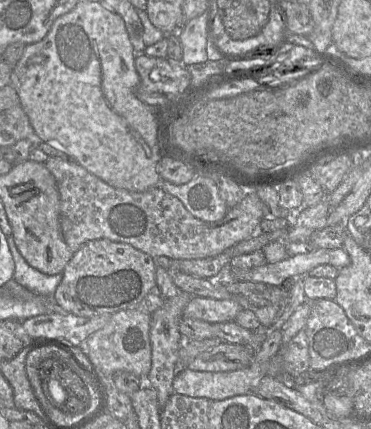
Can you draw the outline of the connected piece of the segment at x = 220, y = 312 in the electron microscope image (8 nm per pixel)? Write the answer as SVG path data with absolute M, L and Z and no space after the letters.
M192 297L182 312L182 317L198 319L210 324L234 321L243 310L234 299L217 300L205 297Z

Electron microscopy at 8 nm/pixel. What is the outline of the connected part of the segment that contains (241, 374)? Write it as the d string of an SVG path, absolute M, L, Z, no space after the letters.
M274 331L255 353L252 363L241 370L223 372L201 372L184 369L173 379L174 393L196 398L207 398L210 401L225 400L238 395L251 393L257 387L260 379L266 375L268 362L282 346L282 331Z

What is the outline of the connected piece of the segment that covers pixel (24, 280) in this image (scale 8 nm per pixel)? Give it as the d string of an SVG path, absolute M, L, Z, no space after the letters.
M12 236L7 237L7 245L13 260L13 279L38 295L52 297L62 273L47 275L29 266L17 250Z

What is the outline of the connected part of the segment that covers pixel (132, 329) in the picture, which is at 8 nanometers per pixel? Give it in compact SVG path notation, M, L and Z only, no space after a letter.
M139 309L113 313L107 325L90 335L80 347L87 355L98 377L111 377L118 371L128 371L145 380L151 369L151 315Z

